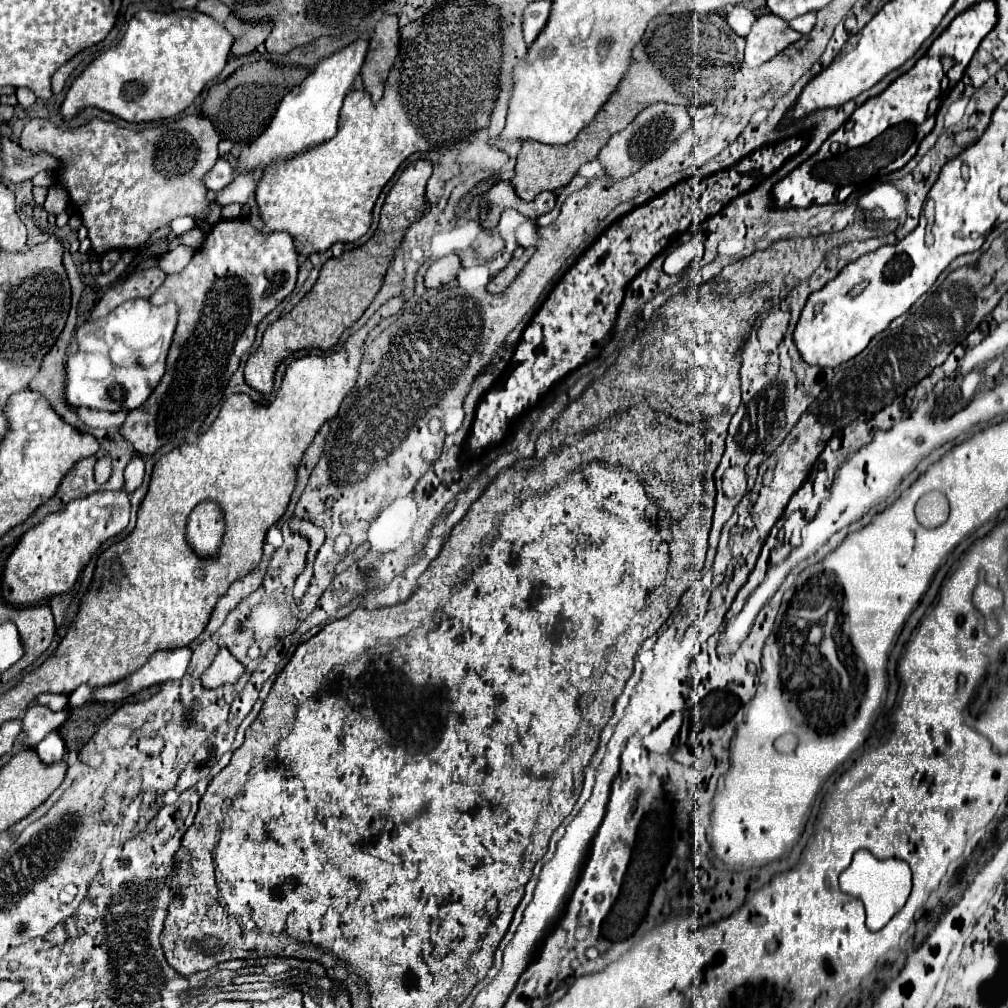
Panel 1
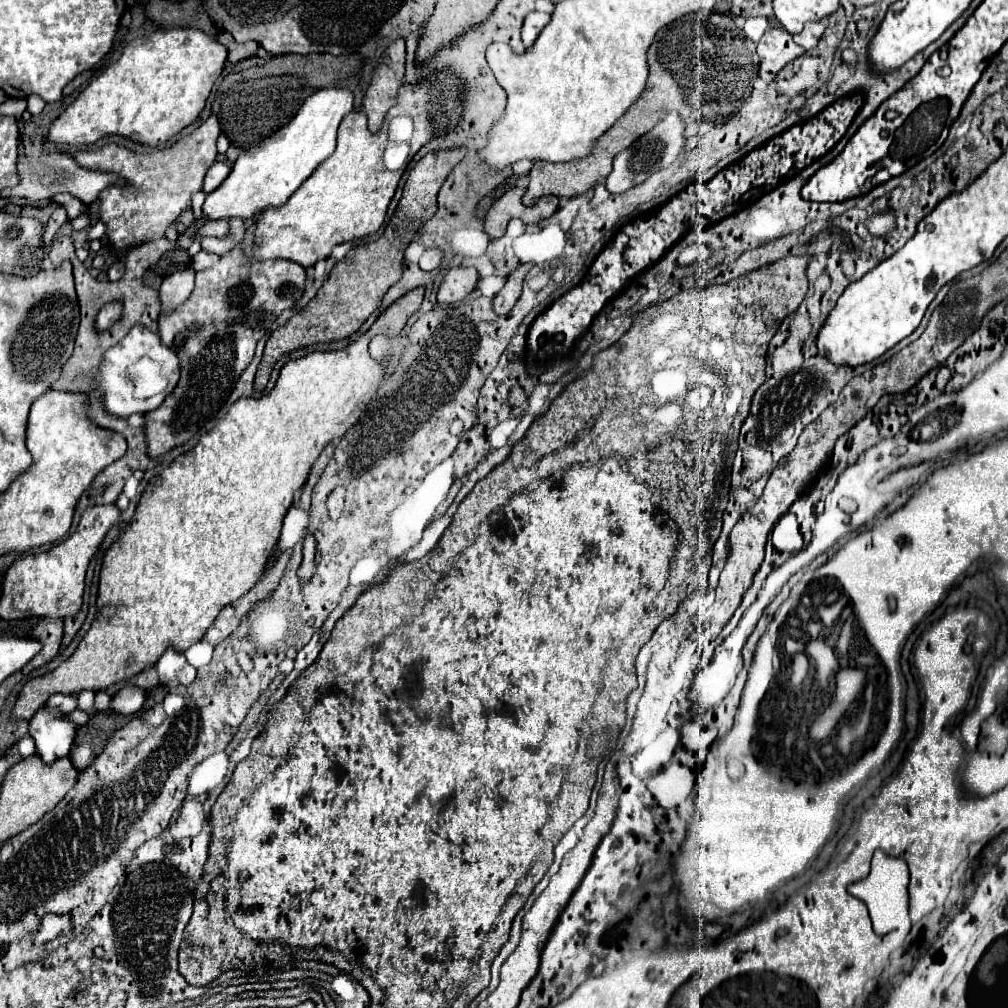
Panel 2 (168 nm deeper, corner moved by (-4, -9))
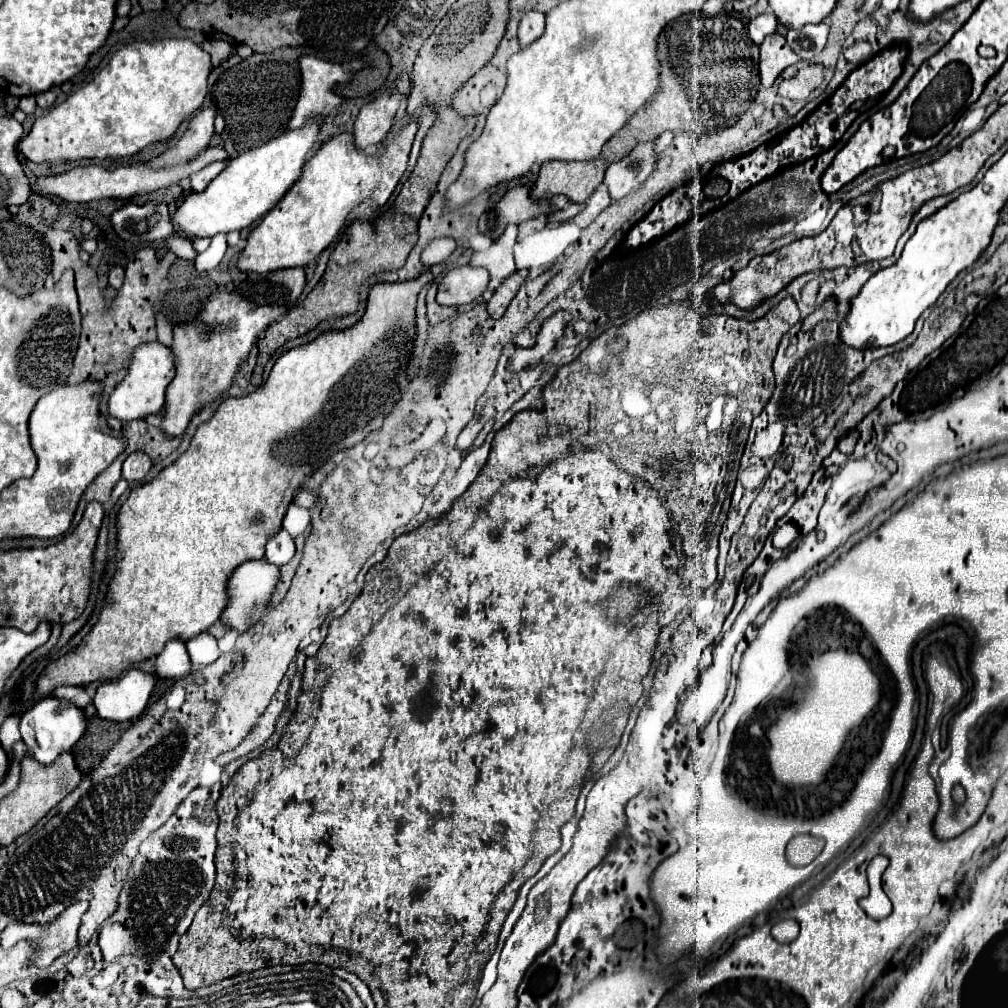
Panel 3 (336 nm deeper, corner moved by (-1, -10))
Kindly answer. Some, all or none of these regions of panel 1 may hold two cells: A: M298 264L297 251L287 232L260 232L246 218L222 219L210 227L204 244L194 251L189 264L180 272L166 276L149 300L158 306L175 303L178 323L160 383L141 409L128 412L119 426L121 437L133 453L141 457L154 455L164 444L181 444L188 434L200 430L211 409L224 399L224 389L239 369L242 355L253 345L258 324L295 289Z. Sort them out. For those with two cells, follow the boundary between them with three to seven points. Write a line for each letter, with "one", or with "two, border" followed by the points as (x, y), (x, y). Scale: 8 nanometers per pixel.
A: one

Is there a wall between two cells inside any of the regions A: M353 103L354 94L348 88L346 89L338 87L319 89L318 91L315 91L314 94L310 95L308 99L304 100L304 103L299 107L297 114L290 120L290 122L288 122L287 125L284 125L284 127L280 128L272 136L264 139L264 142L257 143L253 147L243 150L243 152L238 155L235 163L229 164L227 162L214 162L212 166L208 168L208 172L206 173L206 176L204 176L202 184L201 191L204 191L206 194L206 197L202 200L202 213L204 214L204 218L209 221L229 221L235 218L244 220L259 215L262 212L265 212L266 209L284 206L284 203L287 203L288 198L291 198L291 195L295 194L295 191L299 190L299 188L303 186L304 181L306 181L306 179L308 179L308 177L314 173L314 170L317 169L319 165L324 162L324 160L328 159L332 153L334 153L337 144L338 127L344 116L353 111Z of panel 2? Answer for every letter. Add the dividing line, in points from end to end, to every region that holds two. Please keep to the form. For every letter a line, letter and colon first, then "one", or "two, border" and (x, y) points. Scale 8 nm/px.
A: two, border (231, 164), (229, 172), (219, 185), (206, 195)

